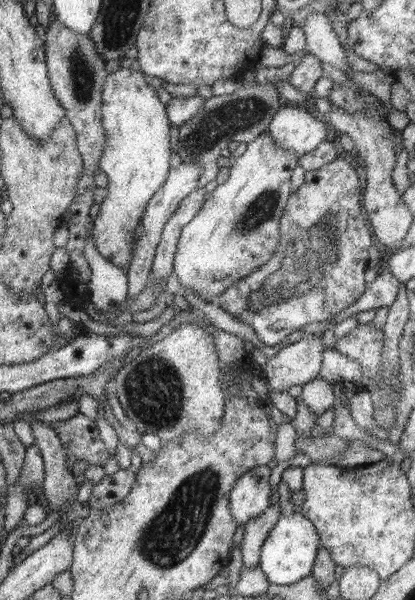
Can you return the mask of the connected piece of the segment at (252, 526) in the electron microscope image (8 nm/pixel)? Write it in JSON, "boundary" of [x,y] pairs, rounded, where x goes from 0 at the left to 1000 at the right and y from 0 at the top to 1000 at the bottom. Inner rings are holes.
{"boundary":[[[672,838],[653,842],[629,860],[588,875],[586,898],[578,907],[586,943],[607,947],[624,942],[631,908],[641,905],[643,895],[670,872],[675,855]]]}

